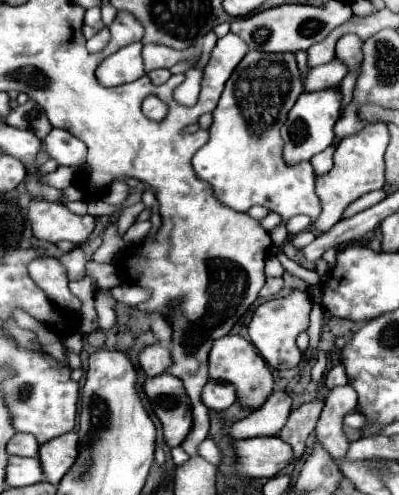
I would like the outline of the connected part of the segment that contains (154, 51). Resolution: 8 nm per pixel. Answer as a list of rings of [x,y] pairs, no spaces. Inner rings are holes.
[[[144,45],[142,57],[144,57],[146,73],[148,73],[148,71],[158,69],[158,67],[170,69],[172,65],[176,65],[182,59],[196,59],[196,57],[200,57],[200,51],[196,47],[184,49],[184,51],[176,51],[176,49],[164,47],[164,45]]]

